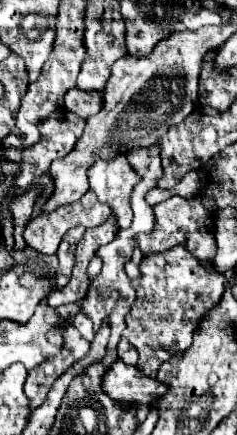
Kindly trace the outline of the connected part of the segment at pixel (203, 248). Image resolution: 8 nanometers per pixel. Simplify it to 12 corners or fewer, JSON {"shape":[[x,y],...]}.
{"shape":[[198,198],[154,206],[146,256],[184,246],[208,266],[216,254],[214,218]]}

